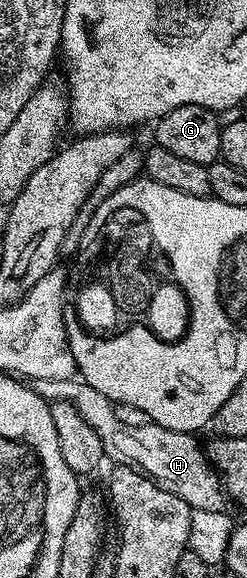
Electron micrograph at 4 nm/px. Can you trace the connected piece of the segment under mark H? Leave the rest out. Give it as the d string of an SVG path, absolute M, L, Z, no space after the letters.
M76 377L67 380L39 380L35 383L38 394L43 395L50 403L67 400L75 404L79 416L99 432L99 440L103 440L106 459L110 463L122 466L136 466L142 474L175 496L179 496L187 503L190 511L222 512L226 509L227 495L221 484L221 476L213 469L203 446L192 434L175 432L171 428L156 426L154 422L143 424L143 428L131 428L122 424L115 417L114 403L103 396L103 392L95 392L91 384L82 382Z

